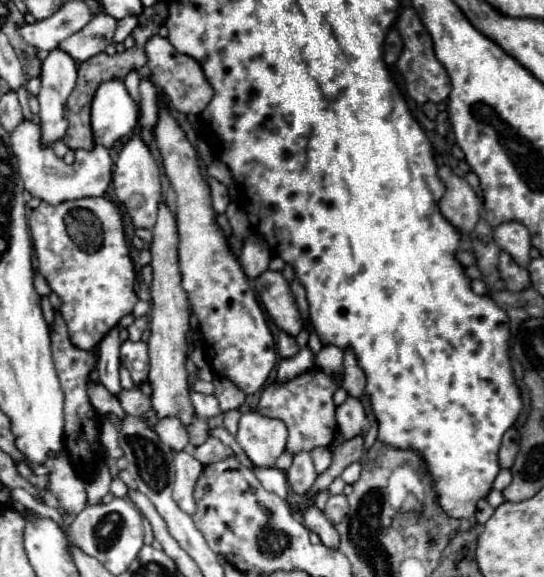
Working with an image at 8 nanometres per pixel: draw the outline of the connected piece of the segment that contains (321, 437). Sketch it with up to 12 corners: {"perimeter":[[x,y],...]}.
{"perimeter":[[315,367],[265,387],[257,413],[285,421],[289,453],[329,445],[337,375]]}

